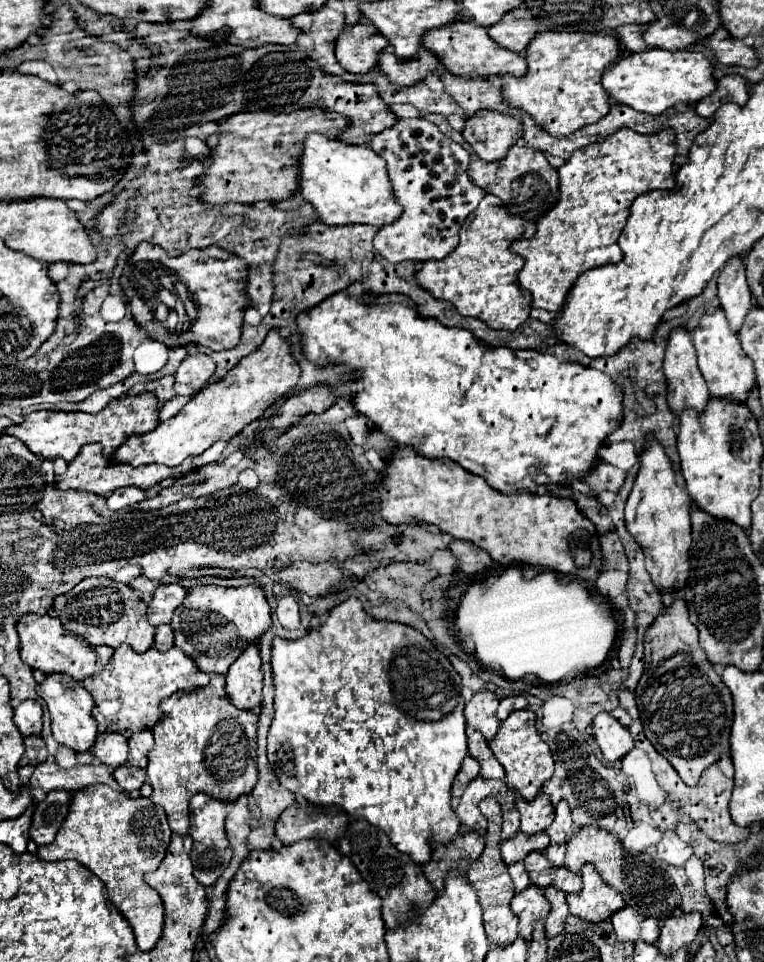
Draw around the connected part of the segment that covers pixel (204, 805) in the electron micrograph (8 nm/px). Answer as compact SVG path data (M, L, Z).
M196 793L190 799L190 837L194 839L194 847L190 851L190 859L194 865L194 877L202 885L214 885L216 879L222 875L222 871L228 867L232 859L230 843L224 833L224 817L226 817L226 803L220 799L214 799L206 793Z

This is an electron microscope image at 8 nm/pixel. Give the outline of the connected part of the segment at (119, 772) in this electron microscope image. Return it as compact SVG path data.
M120 765L114 769L114 779L116 783L124 789L124 791L136 791L142 787L142 783L146 781L146 773L138 767L130 767L130 765Z

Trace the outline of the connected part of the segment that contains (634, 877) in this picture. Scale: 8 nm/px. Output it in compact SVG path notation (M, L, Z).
M582 827L580 831L576 831L570 841L568 841L568 851L566 851L566 867L574 873L578 873L582 869L582 865L586 863L594 863L598 873L602 875L602 879L612 885L614 889L618 889L624 899L626 905L634 907L638 913L642 915L650 915L656 917L660 921L672 917L674 913L678 913L680 909L680 893L676 891L672 877L668 875L668 865L662 863L660 859L654 859L652 855L634 855L630 851L624 849L620 839L614 839L614 835L610 835L608 831L602 831L598 827Z

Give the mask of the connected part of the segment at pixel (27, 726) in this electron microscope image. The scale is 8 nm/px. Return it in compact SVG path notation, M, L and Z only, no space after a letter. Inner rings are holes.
M22 701L14 709L14 723L24 737L38 735L42 729L42 705L38 701Z

